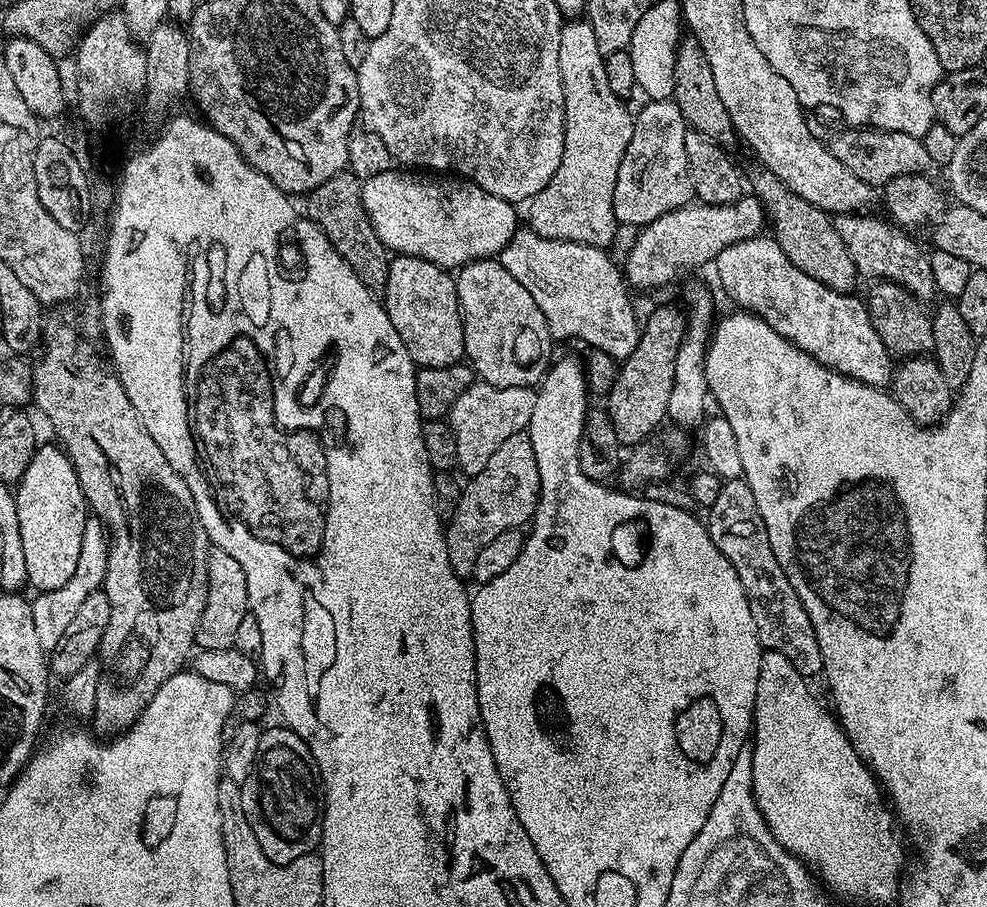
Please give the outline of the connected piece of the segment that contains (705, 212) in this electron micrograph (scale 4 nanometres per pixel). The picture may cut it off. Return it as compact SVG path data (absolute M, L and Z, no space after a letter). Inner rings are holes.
M745 194L729 204L689 202L682 208L662 214L662 218L654 218L654 222L639 229L631 250L626 254L625 260L628 261L622 264L622 271L633 289L664 288L687 268L711 265L726 246L746 242L761 235L765 228L764 208L757 196Z

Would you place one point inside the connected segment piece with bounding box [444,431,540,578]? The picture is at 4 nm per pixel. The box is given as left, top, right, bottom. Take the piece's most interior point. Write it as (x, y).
(503, 495)

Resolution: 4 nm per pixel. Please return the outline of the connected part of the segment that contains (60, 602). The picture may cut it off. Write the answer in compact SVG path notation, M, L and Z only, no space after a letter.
M90 518L82 530L82 550L78 550L78 566L74 566L74 575L70 582L58 586L58 590L41 592L31 597L32 613L34 614L34 627L38 634L38 642L42 642L45 653L51 654L54 646L62 639L62 633L70 627L70 621L78 609L82 607L82 601L90 598L90 594L101 591L104 587L106 570L108 569L108 542L110 536L106 531L106 525L100 520Z

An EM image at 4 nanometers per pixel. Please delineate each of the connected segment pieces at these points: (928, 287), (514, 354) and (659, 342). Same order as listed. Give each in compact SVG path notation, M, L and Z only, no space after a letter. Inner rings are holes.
M839 213L833 224L846 250L853 259L857 273L869 280L886 280L901 285L911 296L921 302L927 302L937 295L934 286L934 274L931 273L928 256L921 252L917 244L897 225L884 222L880 218L868 216L869 213Z
M496 258L465 264L455 277L464 320L464 354L473 373L483 383L499 388L539 385L553 363L554 341L530 290Z
M664 304L656 308L648 317L643 317L638 346L628 356L627 360L619 365L616 381L606 397L606 411L613 423L614 431L618 436L618 442L622 446L635 446L643 444L648 436L660 423L665 423L670 406L670 394L674 390L674 370L678 362L678 348L682 346L684 335L688 329L688 321L685 313L679 307L672 304Z

